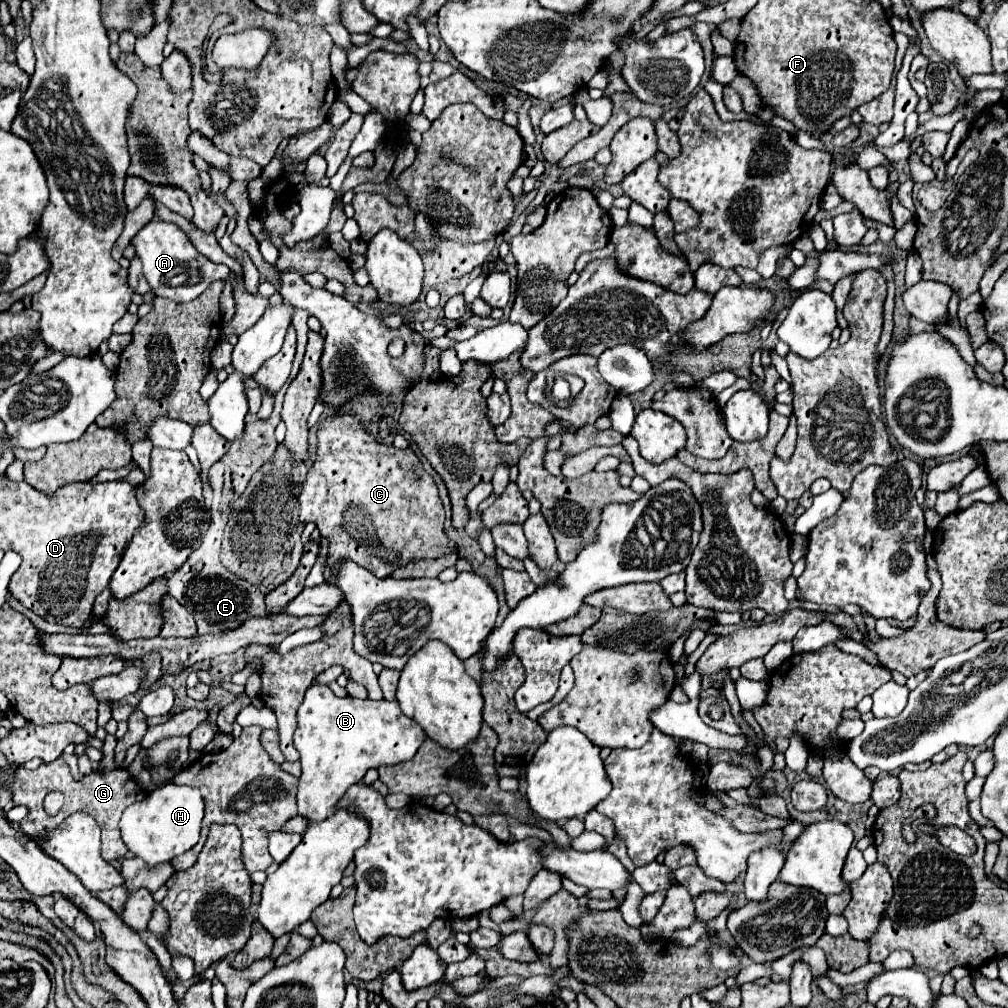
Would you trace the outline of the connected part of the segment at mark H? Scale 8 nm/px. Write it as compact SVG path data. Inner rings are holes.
M175 783L151 791L143 801L129 805L119 821L121 839L127 849L141 857L147 865L159 865L189 851L199 841L203 819L203 797L195 787L179 787Z

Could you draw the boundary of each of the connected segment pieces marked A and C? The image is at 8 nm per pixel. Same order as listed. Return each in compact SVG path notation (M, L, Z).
M151 219L133 239L135 255L143 263L143 277L147 279L151 291L159 297L167 297L177 303L187 303L199 297L213 281L227 281L229 269L227 265L217 265L199 255L189 237L173 223L165 223L161 219Z
M353 413L331 415L321 421L317 429L317 457L301 485L299 505L299 523L315 523L321 537L329 541L327 563L333 569L333 575L343 559L351 559L383 579L397 567L407 565L411 559L433 559L457 551L453 541L443 533L445 511L437 487L417 455L411 449L395 449L377 443Z

